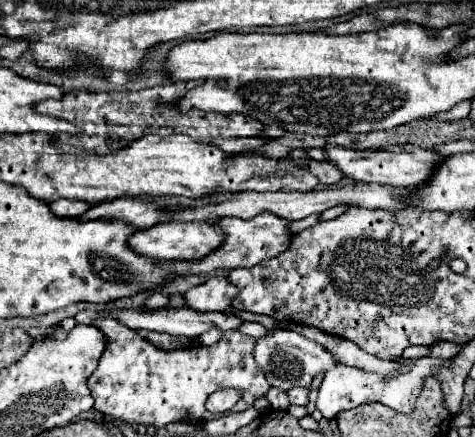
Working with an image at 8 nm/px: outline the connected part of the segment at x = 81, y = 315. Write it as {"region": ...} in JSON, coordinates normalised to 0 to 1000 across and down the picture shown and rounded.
{"region":[[[381,703],[381,707],[301,707],[301,712],[288,712],[288,707],[242,707],[242,712],[213,712],[213,716],[204,716],[204,712],[166,712],[158,721],[158,735],[162,739],[196,739],[200,725],[221,725],[221,721],[242,725],[246,735],[255,735],[259,744],[267,744],[280,757],[314,753],[314,757],[339,757],[339,762],[356,762],[356,767],[385,767],[385,771],[398,771],[398,776],[411,776],[411,771],[427,767],[440,753],[499,757],[512,744],[512,730],[499,725],[499,721],[444,716],[444,712],[440,716],[419,716],[419,712],[406,712],[398,703]]]}

